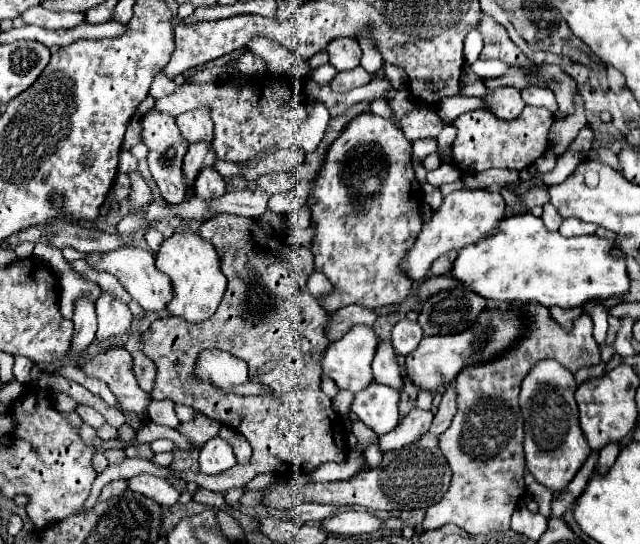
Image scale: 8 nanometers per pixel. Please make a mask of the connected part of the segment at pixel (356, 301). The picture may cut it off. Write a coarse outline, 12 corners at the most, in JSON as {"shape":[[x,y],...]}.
{"shape":[[365,111],[313,189],[321,305],[405,301],[423,195],[399,123]]}

